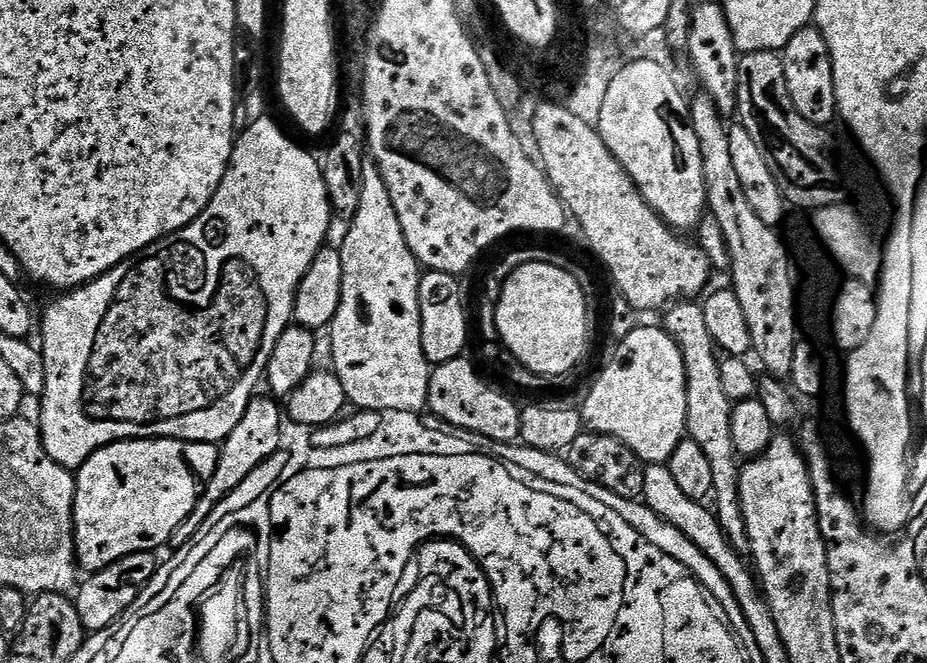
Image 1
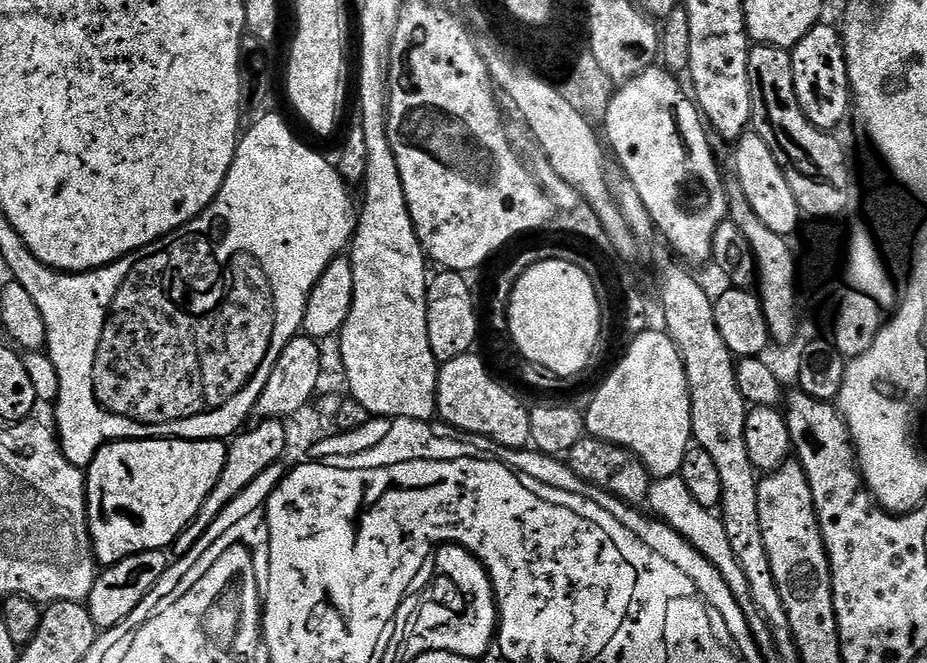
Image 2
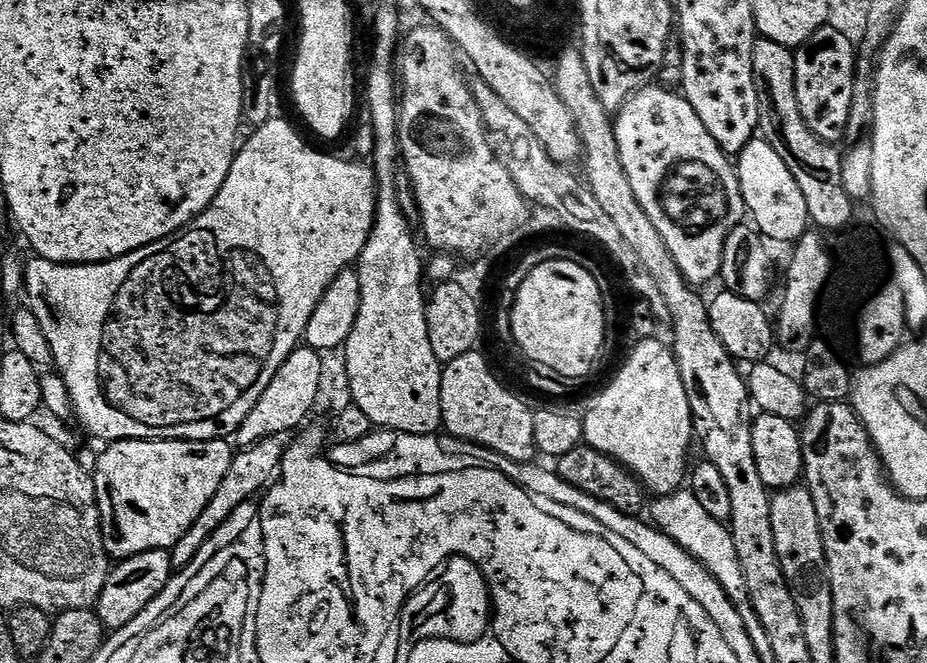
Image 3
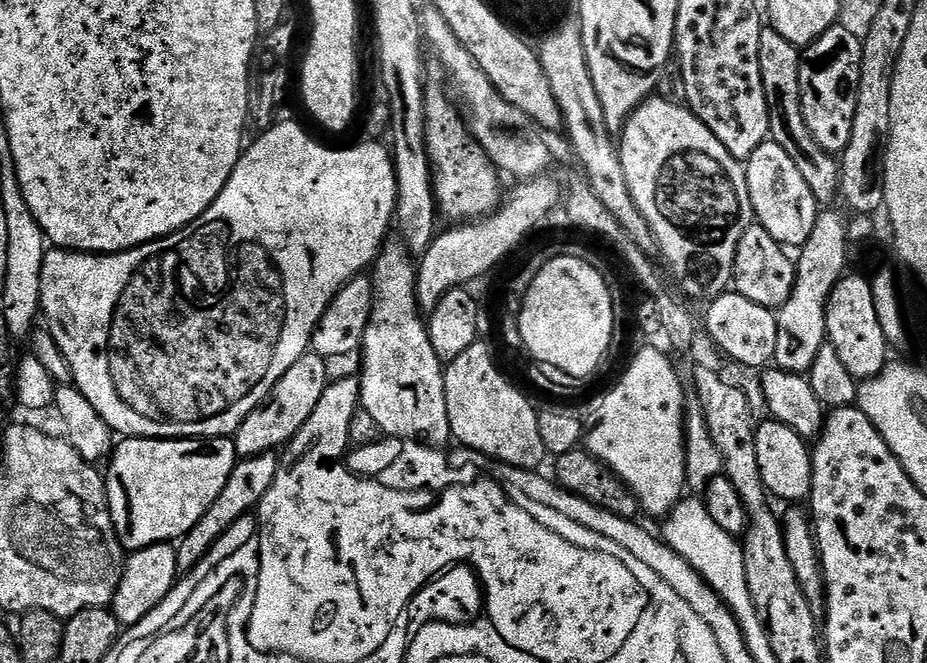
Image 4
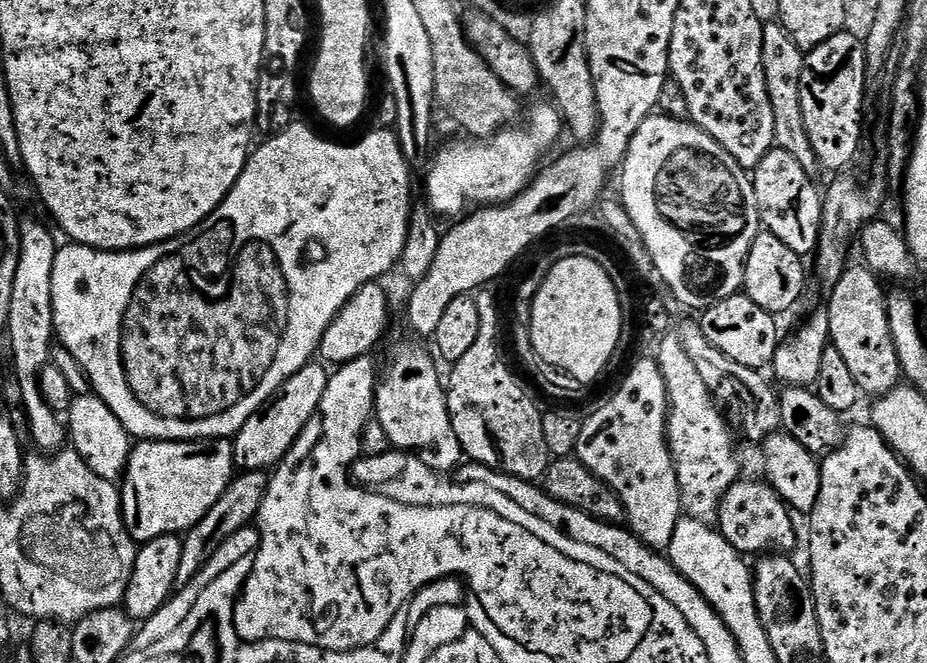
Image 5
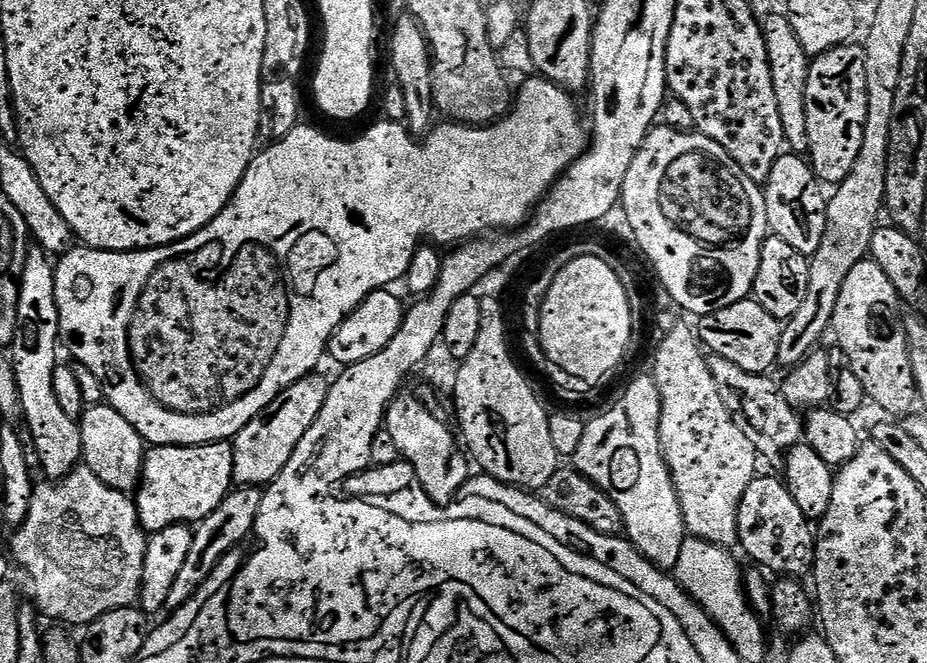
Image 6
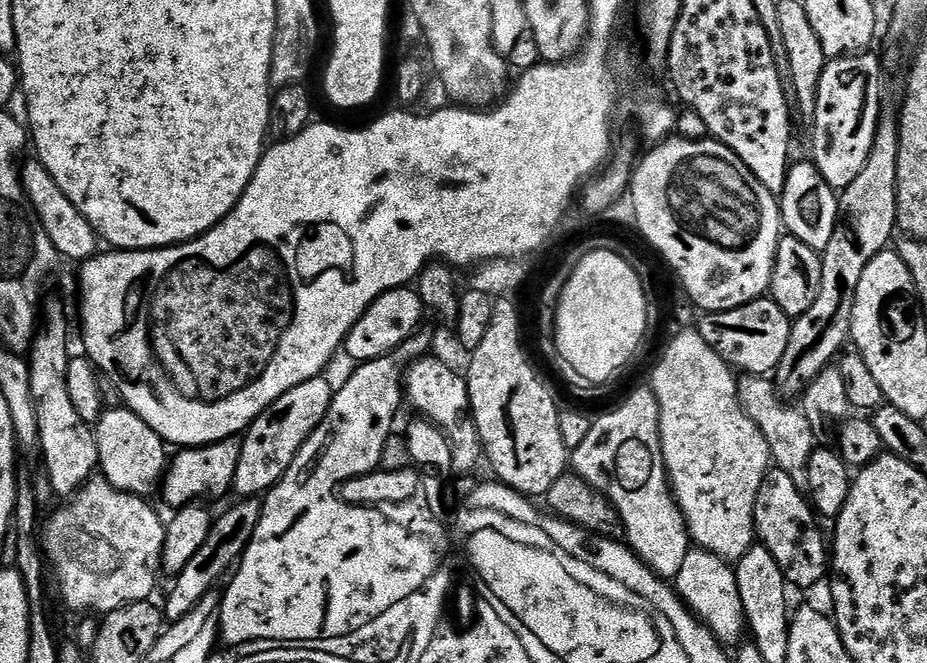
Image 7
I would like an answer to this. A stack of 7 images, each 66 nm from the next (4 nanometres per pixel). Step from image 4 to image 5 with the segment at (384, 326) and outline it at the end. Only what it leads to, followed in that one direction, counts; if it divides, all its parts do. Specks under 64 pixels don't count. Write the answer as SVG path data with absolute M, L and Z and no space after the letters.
M400 344L393 350L392 361L385 372L383 369L382 379L376 385L374 420L380 423L393 449L410 452L433 472L445 474L459 469L465 454L460 449L458 434L454 434L454 426L450 422L442 372L440 376L436 369L437 361L429 352L416 344Z

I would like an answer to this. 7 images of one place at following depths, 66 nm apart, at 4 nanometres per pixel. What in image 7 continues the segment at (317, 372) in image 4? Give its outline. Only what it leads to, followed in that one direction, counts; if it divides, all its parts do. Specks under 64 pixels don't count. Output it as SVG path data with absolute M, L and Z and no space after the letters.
M323 375L310 378L282 394L258 418L248 425L240 445L242 454L238 458L238 470L232 479L232 488L240 498L260 498L267 494L290 469L295 456L314 430L319 426L326 412L330 410L334 385L324 380Z

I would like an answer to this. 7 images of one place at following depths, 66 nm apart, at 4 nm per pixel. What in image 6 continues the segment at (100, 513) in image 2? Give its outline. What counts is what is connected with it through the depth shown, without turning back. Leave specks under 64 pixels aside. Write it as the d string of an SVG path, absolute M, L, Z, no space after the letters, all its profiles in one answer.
M228 442L149 447L144 458L144 475L134 492L140 527L145 533L155 534L166 526L192 526L205 520L232 491L233 466L232 445Z

